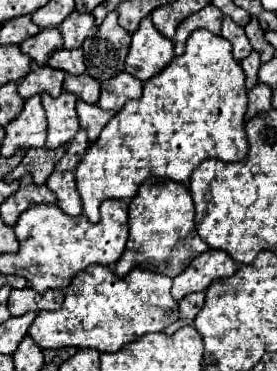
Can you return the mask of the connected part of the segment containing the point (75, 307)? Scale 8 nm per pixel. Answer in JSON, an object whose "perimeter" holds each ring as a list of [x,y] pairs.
{"perimeter":[[[89,265],[85,271],[77,273],[71,285],[65,289],[63,307],[57,311],[39,311],[33,321],[29,335],[41,349],[57,349],[57,347],[81,347],[81,349],[97,349],[97,351],[119,351],[123,345],[139,339],[151,331],[163,331],[177,317],[177,301],[169,293],[171,277],[163,273],[155,273],[149,269],[131,269],[127,277],[117,277],[107,265]]]}

